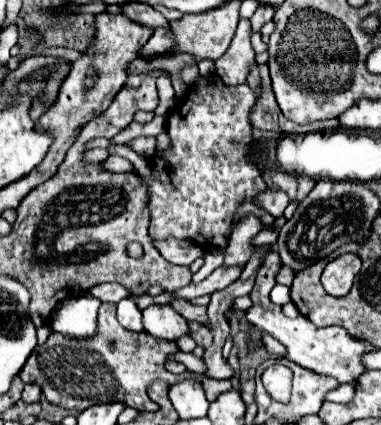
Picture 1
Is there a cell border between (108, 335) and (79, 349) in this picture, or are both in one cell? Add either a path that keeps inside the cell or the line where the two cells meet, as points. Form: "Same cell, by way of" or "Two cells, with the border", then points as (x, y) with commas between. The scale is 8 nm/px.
Same cell, by way of (93, 344)

